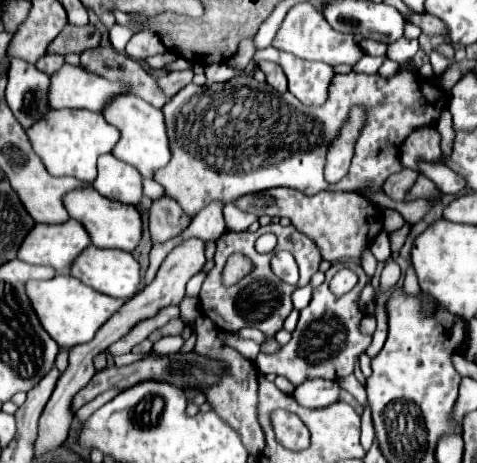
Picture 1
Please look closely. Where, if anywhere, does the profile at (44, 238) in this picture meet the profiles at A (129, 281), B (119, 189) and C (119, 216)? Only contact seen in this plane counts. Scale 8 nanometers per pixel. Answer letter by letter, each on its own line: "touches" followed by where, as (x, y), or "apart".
A: touches (76, 257)
B: apart
C: touches (84, 228)

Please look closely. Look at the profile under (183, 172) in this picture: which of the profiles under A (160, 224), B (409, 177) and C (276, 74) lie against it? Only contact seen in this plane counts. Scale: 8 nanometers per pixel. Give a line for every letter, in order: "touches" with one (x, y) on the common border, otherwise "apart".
A: touches (178, 204)
B: touches (390, 175)
C: touches (274, 89)

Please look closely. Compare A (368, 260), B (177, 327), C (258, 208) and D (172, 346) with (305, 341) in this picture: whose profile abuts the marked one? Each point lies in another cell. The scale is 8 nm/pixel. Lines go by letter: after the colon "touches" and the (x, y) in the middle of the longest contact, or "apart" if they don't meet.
A: touches (363, 270)
B: apart
C: touches (345, 259)
D: apart

